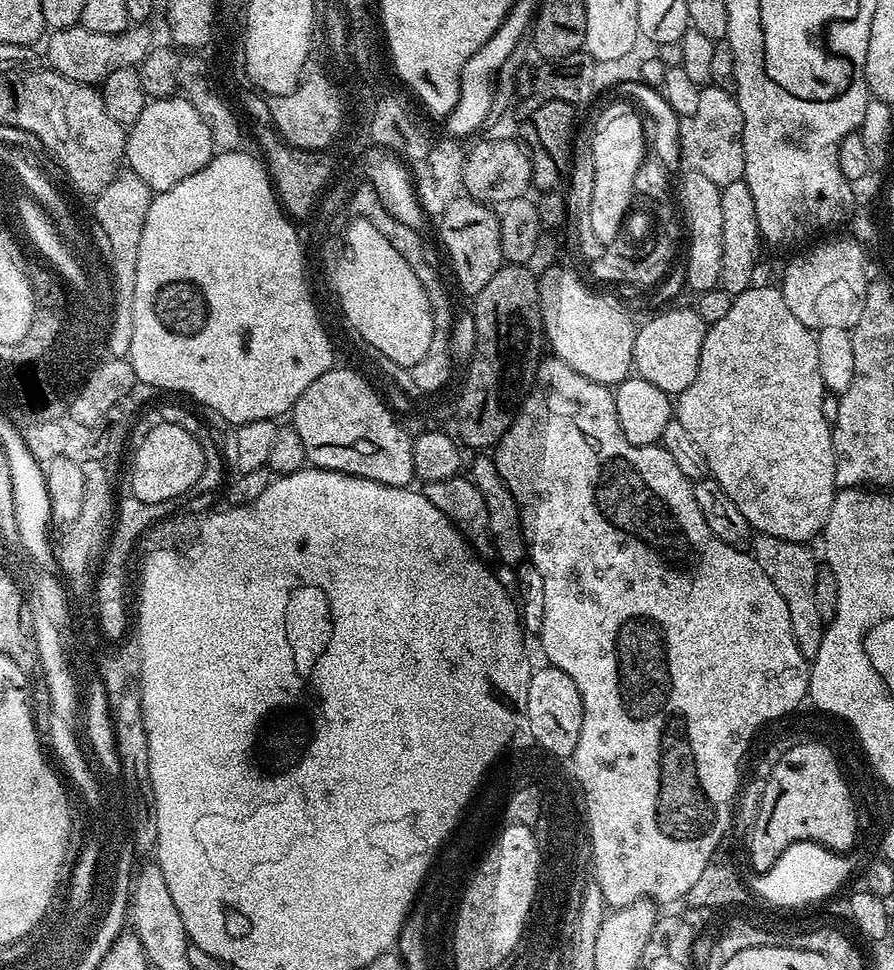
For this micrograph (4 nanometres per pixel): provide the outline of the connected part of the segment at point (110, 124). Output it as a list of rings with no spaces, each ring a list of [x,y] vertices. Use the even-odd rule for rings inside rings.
[[[51,70],[43,71],[29,72],[15,89],[14,124],[52,155],[51,163],[70,180],[77,193],[85,192],[88,198],[94,198],[106,190],[125,163],[125,125],[110,118],[104,99],[93,85],[74,82]],[[84,174],[96,178],[95,186],[87,182]]]

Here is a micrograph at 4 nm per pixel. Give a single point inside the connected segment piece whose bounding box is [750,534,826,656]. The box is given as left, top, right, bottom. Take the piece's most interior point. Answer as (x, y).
(790, 565)

